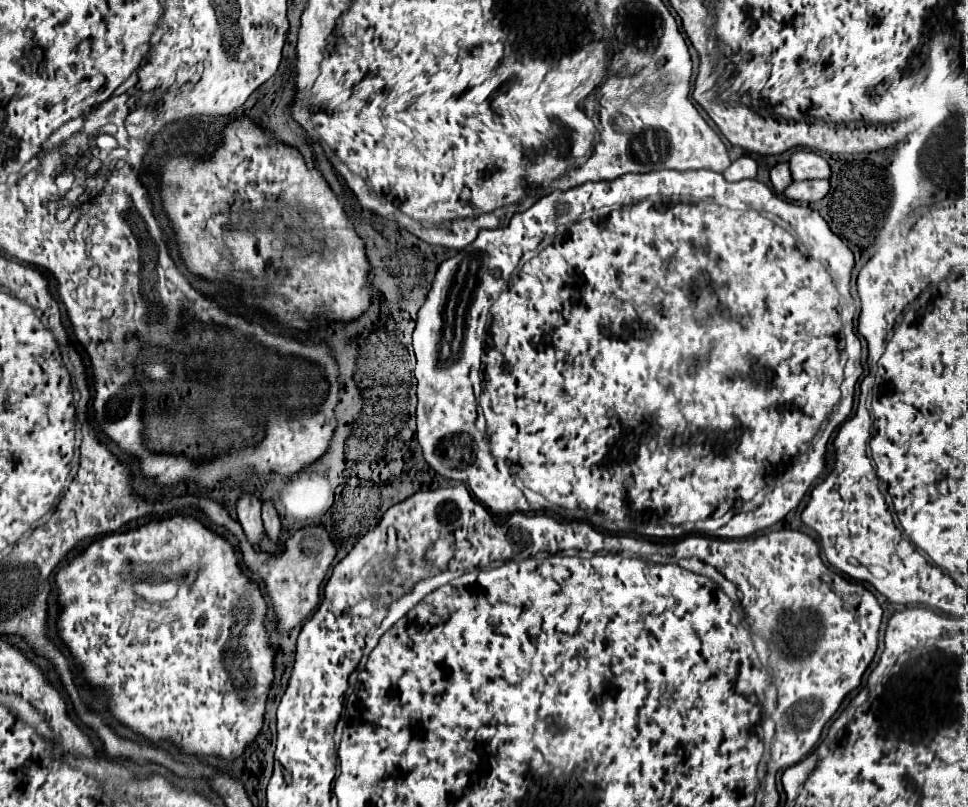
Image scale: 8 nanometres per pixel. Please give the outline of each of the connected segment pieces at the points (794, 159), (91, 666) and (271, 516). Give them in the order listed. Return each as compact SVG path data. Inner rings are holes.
M809 148L795 150L789 158L789 168L793 174L793 180L811 180L811 178L829 178L831 170L825 158L821 158L817 152Z
M178 514L168 519L152 520L141 527L128 529L126 532L117 532L117 534L109 534L109 536L95 540L83 554L79 554L75 560L71 560L57 574L57 586L59 586L59 604L61 604L61 618L59 618L61 640L69 646L72 660L76 662L75 666L81 670L80 674L84 678L86 686L91 689L100 688L111 694L109 708L119 722L129 726L133 732L139 732L139 734L151 738L153 742L161 740L161 738L173 740L187 754L199 754L199 756L215 754L215 756L223 756L229 760L243 754L245 746L255 740L255 736L259 734L259 728L263 726L267 692L269 692L269 686L273 680L273 656L275 656L275 652L271 650L271 646L267 642L267 632L263 626L267 604L265 604L263 596L259 594L257 586L241 574L241 570L235 562L233 548L225 538L213 534L199 520L195 520L195 517L189 515ZM137 580L148 580L151 584L167 582L163 580L179 580L179 590L177 590L177 596L173 600L167 600L167 602L143 600L141 596L137 596L133 592L133 582L137 582ZM125 614L131 614L131 620L129 620L125 634L121 634Z
M269 502L263 504L263 524L265 524L265 534L273 542L277 542L281 536L281 522L279 522L279 516L277 516L273 504L269 504Z

